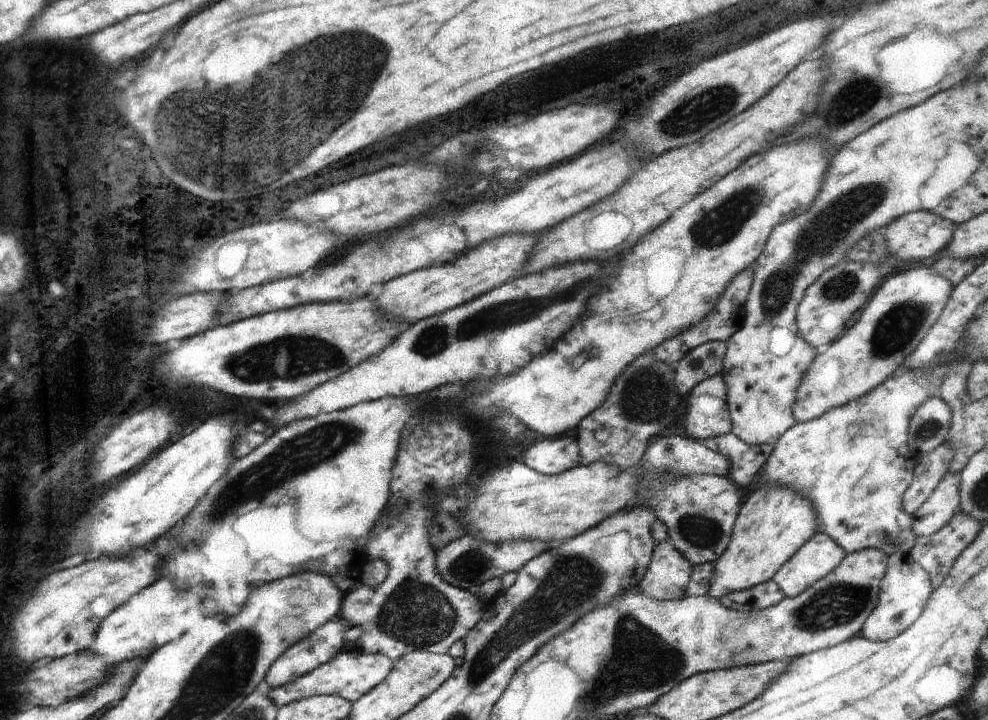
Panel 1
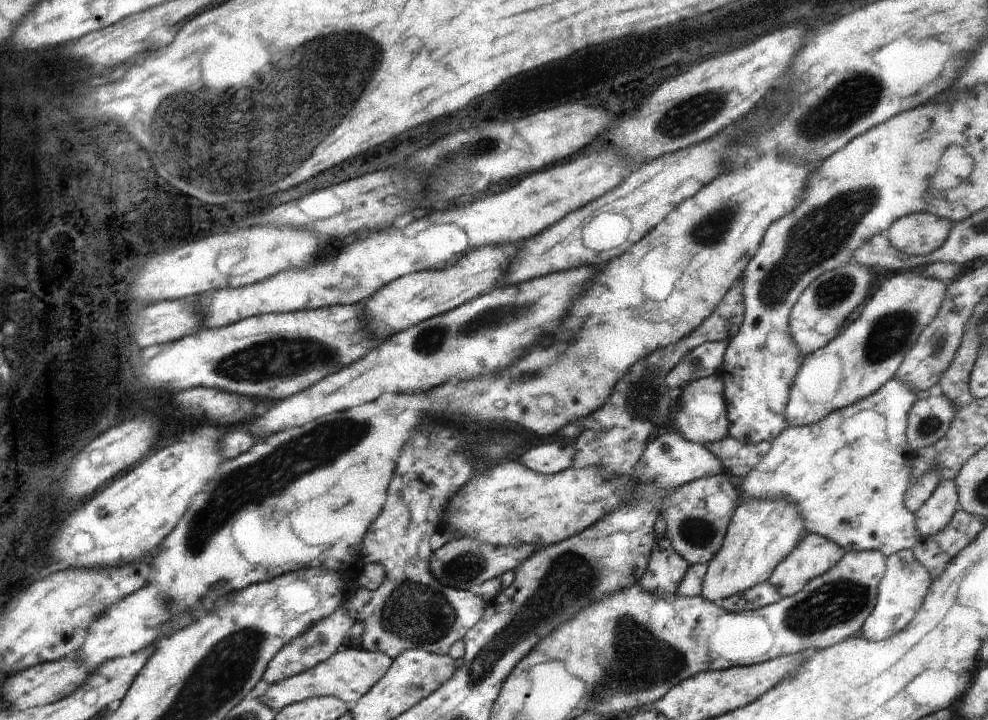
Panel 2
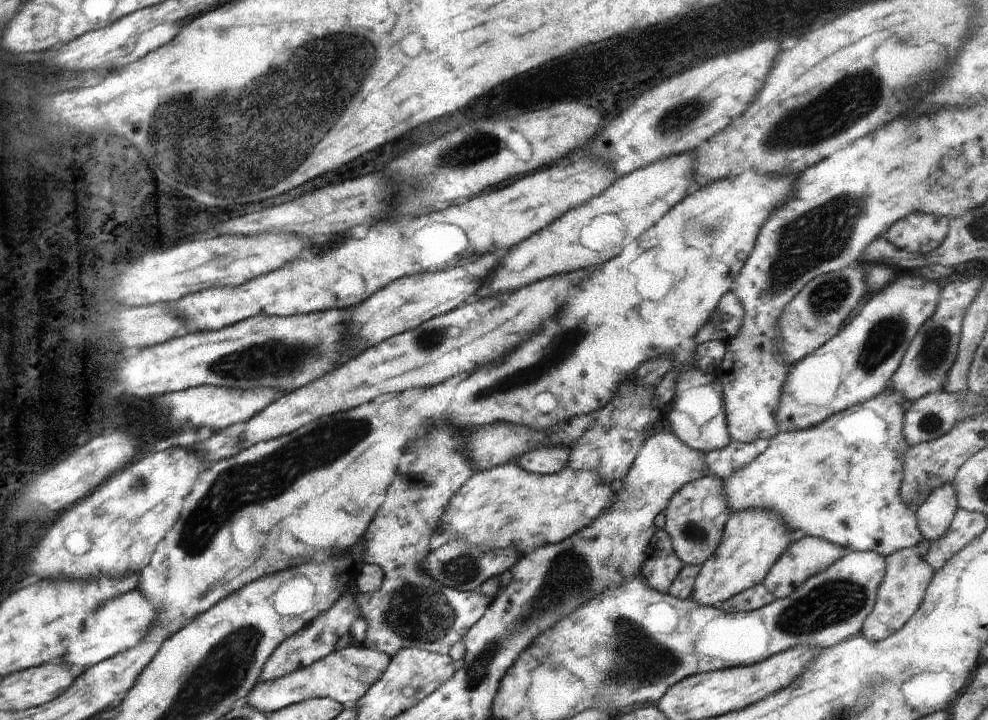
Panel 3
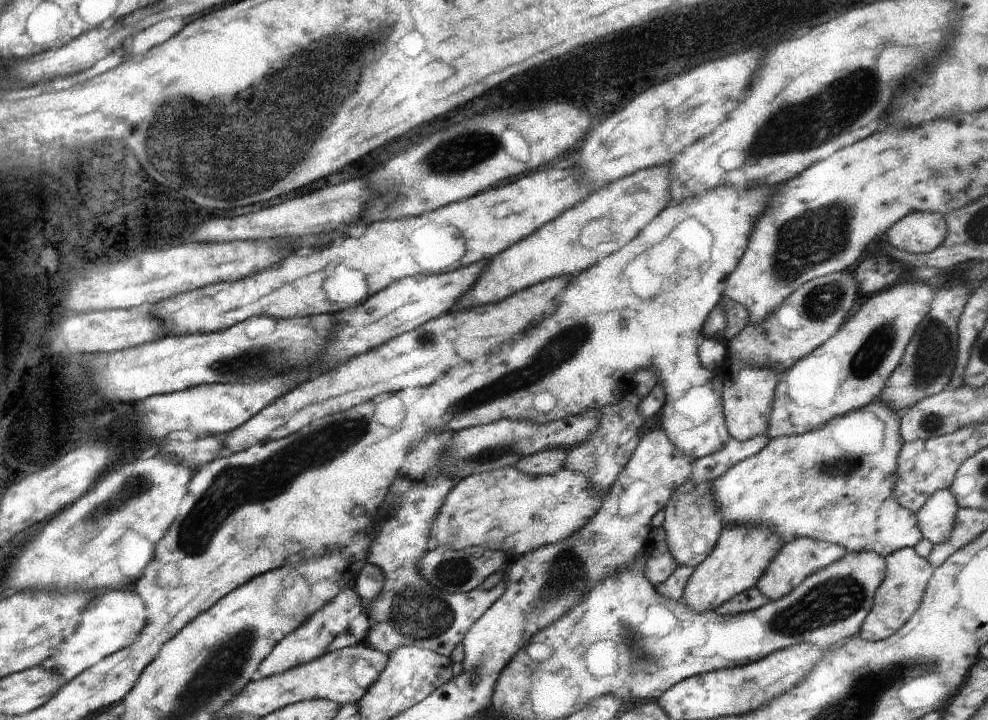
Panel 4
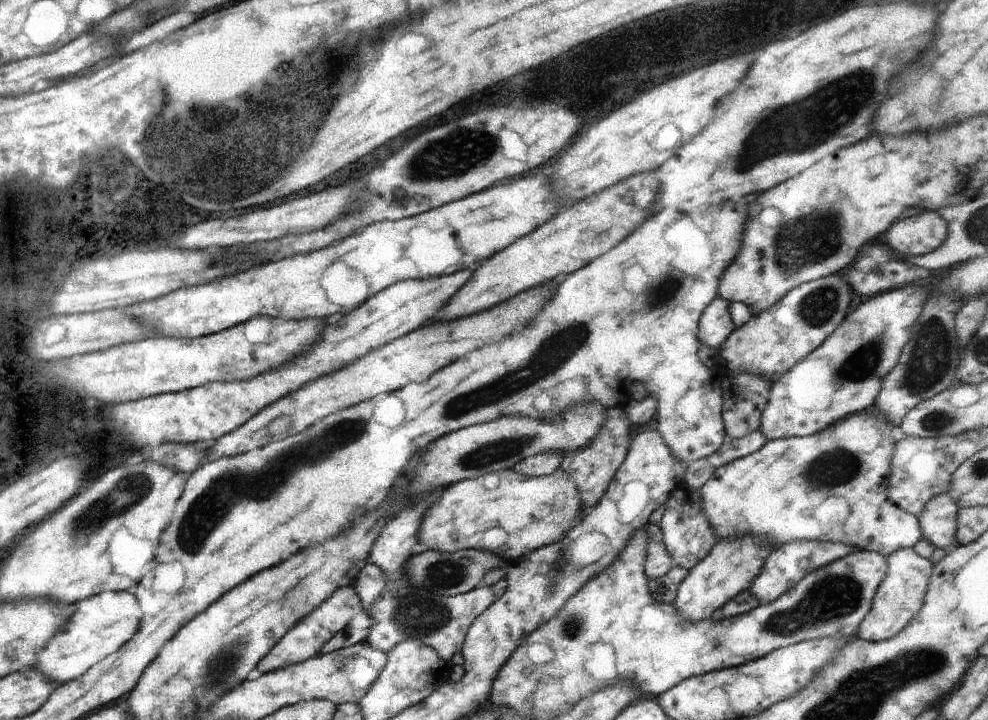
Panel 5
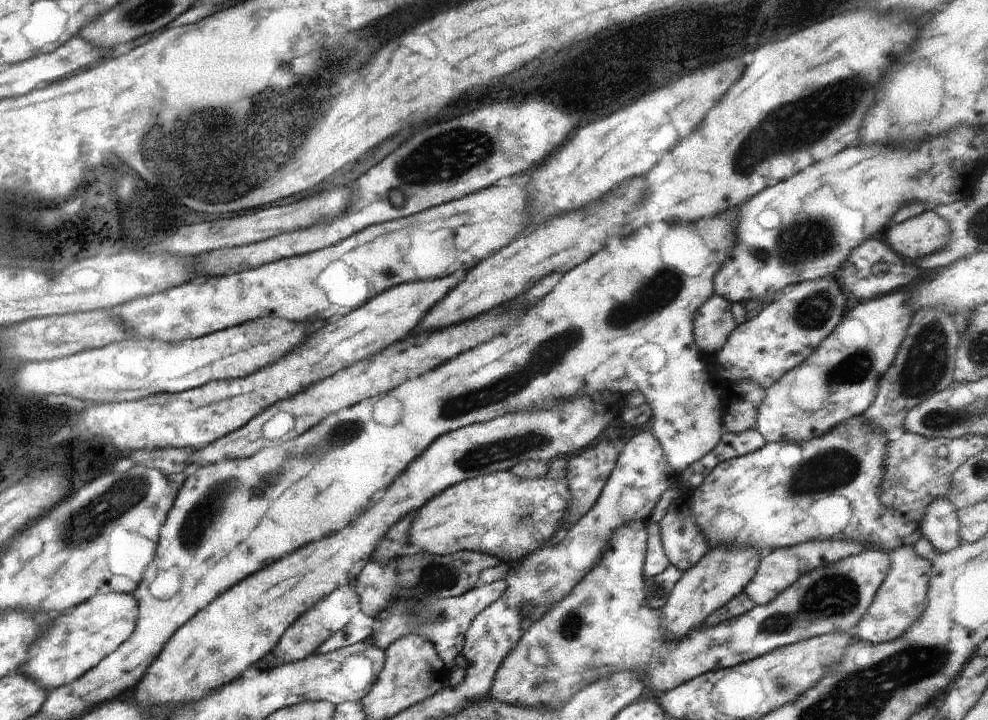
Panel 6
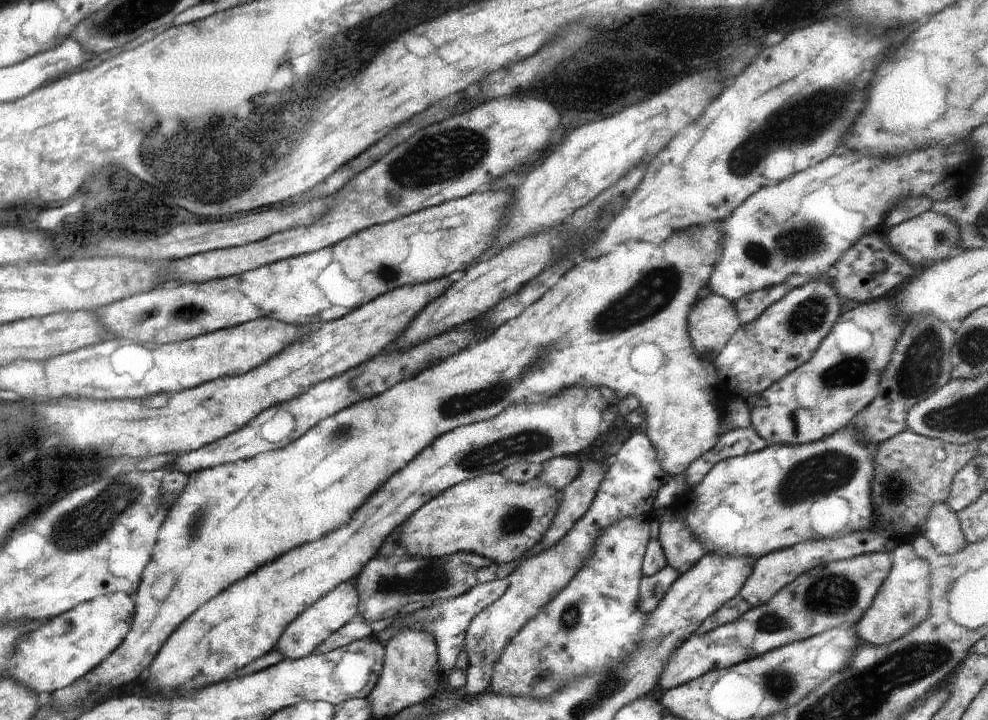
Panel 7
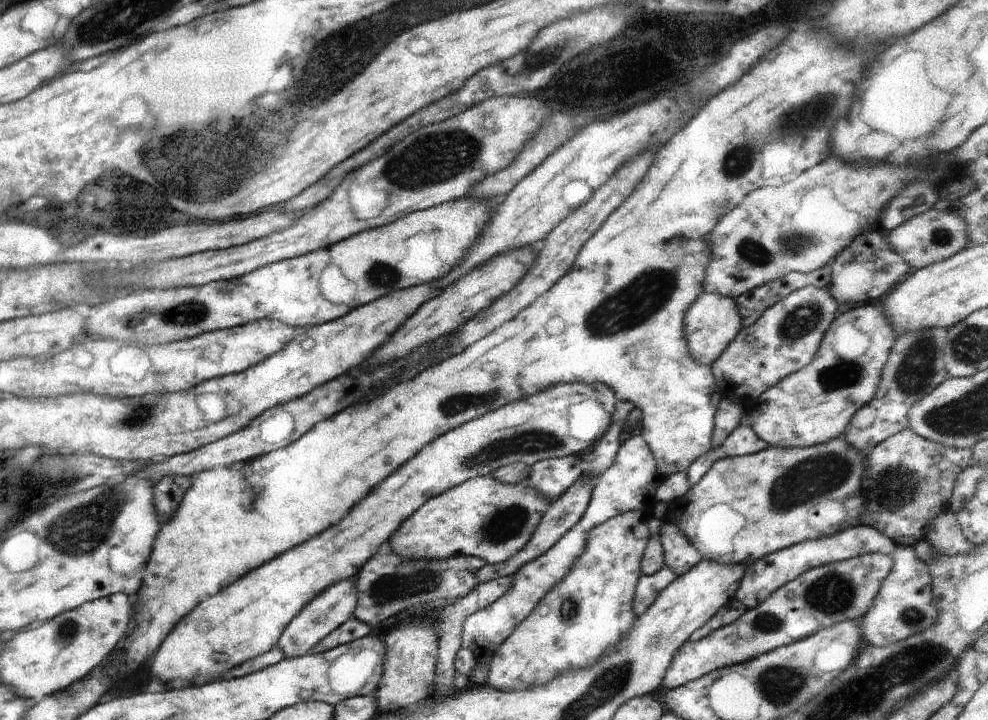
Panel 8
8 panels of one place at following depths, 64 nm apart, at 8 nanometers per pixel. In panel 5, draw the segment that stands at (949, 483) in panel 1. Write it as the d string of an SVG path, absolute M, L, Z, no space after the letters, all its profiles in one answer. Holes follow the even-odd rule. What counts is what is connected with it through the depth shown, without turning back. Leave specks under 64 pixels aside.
M948 493L932 497L917 516L922 536L935 548L954 548L957 533L957 504Z

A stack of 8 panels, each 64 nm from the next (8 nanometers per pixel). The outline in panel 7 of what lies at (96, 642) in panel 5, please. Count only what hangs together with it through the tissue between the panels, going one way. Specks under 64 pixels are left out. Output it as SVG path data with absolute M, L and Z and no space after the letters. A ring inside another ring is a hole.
M110 593L76 605L75 609L36 624L19 642L19 650L11 658L6 674L28 689L44 694L74 684L106 661L126 640L135 620L134 597Z

